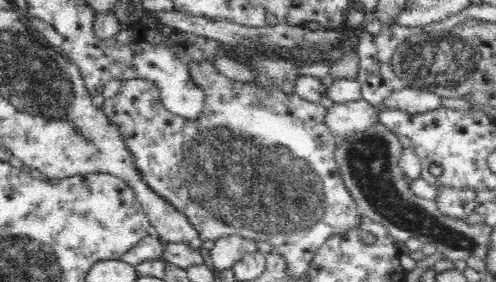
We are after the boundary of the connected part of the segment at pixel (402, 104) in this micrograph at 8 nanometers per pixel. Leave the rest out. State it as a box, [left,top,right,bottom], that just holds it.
[382,87,441,114]

